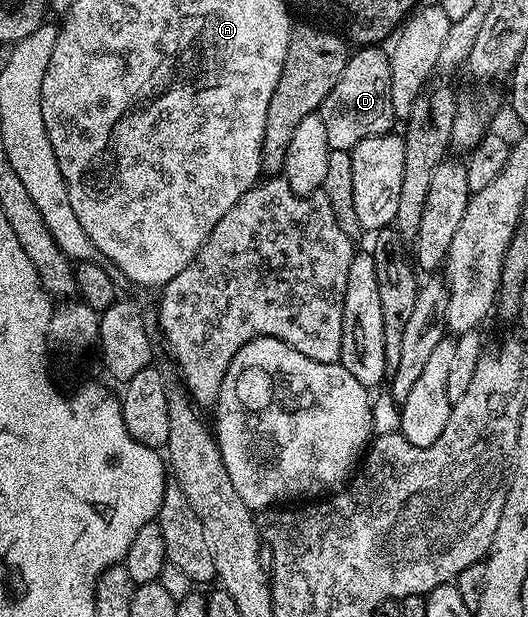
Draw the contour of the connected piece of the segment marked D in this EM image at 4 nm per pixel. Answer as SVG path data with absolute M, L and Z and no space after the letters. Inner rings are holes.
M363 48L360 52L352 51L347 58L345 70L341 70L341 78L337 78L337 86L329 90L325 102L321 105L317 115L325 122L325 135L329 138L331 150L345 150L350 152L361 142L361 138L373 138L392 131L397 117L393 114L393 102L389 94L391 81L391 57L379 48Z

